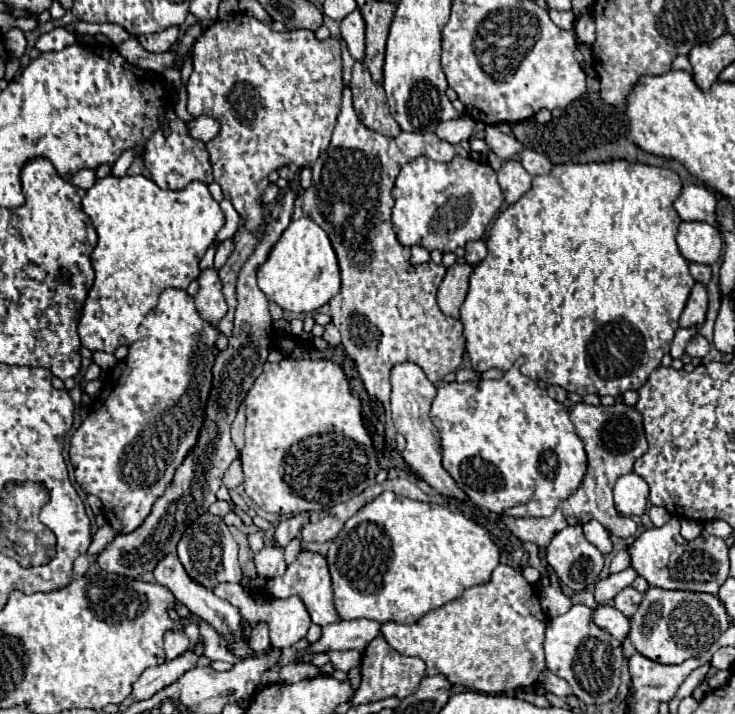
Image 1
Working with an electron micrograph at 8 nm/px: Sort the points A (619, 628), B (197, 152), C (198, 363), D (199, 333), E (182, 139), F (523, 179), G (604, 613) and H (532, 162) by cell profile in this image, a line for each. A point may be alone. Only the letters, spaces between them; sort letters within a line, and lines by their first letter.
A G
B E
C D
F
H

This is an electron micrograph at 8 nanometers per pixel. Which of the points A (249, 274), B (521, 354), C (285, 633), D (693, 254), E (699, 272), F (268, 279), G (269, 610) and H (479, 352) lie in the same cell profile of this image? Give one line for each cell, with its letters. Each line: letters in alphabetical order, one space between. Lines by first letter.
A
B H
C G
D
E
F

